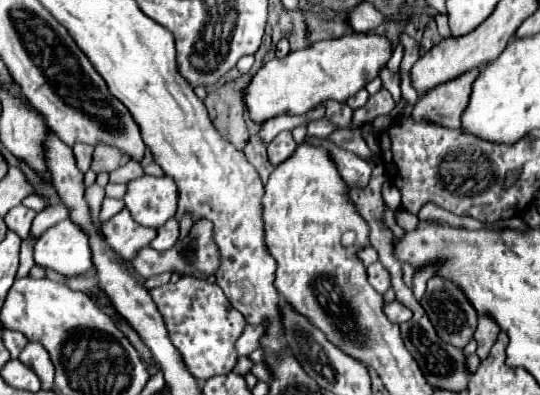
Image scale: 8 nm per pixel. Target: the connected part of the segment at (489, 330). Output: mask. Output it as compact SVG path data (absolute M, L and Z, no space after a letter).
M490 315L480 317L476 333L474 333L474 339L478 341L478 351L476 353L480 355L480 359L484 359L490 353L490 347L494 345L498 331L500 331L500 327L498 327L498 323L494 323L494 319L490 319Z

